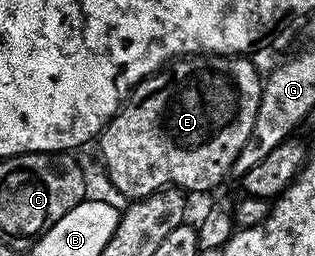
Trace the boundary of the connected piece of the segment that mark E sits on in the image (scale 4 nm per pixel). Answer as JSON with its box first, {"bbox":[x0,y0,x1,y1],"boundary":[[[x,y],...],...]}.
{"bbox":[96,54,263,201],"boundary":[[[195,54],[185,58],[178,58],[169,66],[149,76],[146,80],[141,80],[134,91],[126,97],[118,113],[106,123],[106,127],[98,133],[96,145],[98,152],[102,155],[102,164],[106,167],[106,176],[110,179],[110,184],[122,196],[127,196],[127,201],[143,200],[145,196],[151,196],[153,192],[161,192],[164,188],[177,188],[190,192],[206,192],[209,188],[214,188],[227,175],[231,175],[236,158],[240,150],[244,150],[244,142],[248,142],[248,134],[252,134],[252,126],[256,122],[256,110],[260,106],[262,97],[263,77],[258,77],[258,68],[252,61],[246,60],[245,55],[241,56],[212,56],[209,54]]]}

